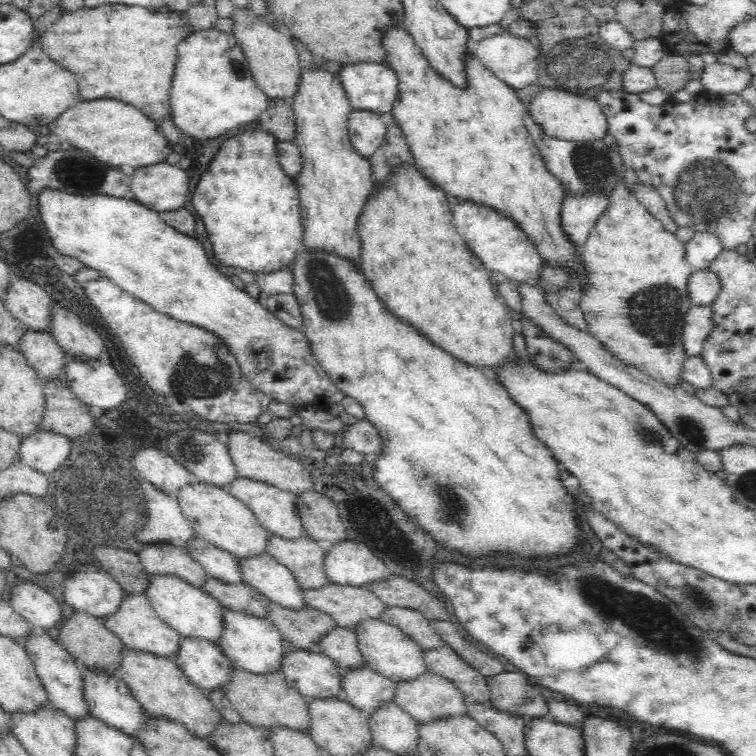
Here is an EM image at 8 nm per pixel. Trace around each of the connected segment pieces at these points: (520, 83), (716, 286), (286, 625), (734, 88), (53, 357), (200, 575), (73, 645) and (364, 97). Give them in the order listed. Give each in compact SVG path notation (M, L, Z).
M506 30L489 38L478 40L478 42L470 41L469 52L477 62L492 71L496 77L514 90L520 90L524 86L532 84L538 76L539 49L532 45L528 38L514 36Z
M709 268L698 269L688 280L688 288L693 305L708 306L720 295L722 279Z
M270 601L267 612L267 618L280 631L284 647L290 645L319 652L318 639L337 625L332 615L306 604L297 609L289 609Z
M711 63L704 64L700 74L700 82L704 92L722 96L734 95L740 97L746 86L754 80L754 73L750 68L734 68L734 66Z
M27 328L22 332L19 349L40 378L64 376L67 355L47 330Z
M168 542L144 543L136 553L148 575L170 573L197 587L208 577L203 566L184 547Z
M74 611L68 616L62 626L58 626L60 635L58 640L65 649L79 662L81 667L88 667L94 670L105 670L115 672L118 666L119 652L124 648L123 642L110 629L104 626L101 619L86 611Z
M385 62L342 65L338 71L353 110L390 113L399 94L396 71Z

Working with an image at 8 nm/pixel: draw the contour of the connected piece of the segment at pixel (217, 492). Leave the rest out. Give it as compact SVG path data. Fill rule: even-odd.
M193 479L176 492L176 495L187 522L197 536L226 550L236 558L259 555L265 551L270 533L259 525L250 507L223 487Z

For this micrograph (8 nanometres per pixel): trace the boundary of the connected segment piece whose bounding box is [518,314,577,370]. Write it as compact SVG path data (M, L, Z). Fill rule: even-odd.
M519 314L518 320L521 322L523 334L526 336L524 350L528 356L535 358L543 368L558 370L558 368L577 364L576 360L570 357L565 346L546 338L540 333L540 329L530 324L526 317Z

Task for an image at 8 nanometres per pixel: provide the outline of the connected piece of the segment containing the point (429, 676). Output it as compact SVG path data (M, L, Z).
M426 669L414 678L395 681L395 689L391 701L402 707L406 714L409 714L420 724L432 719L441 719L448 715L466 713L464 698L466 696L449 678Z

